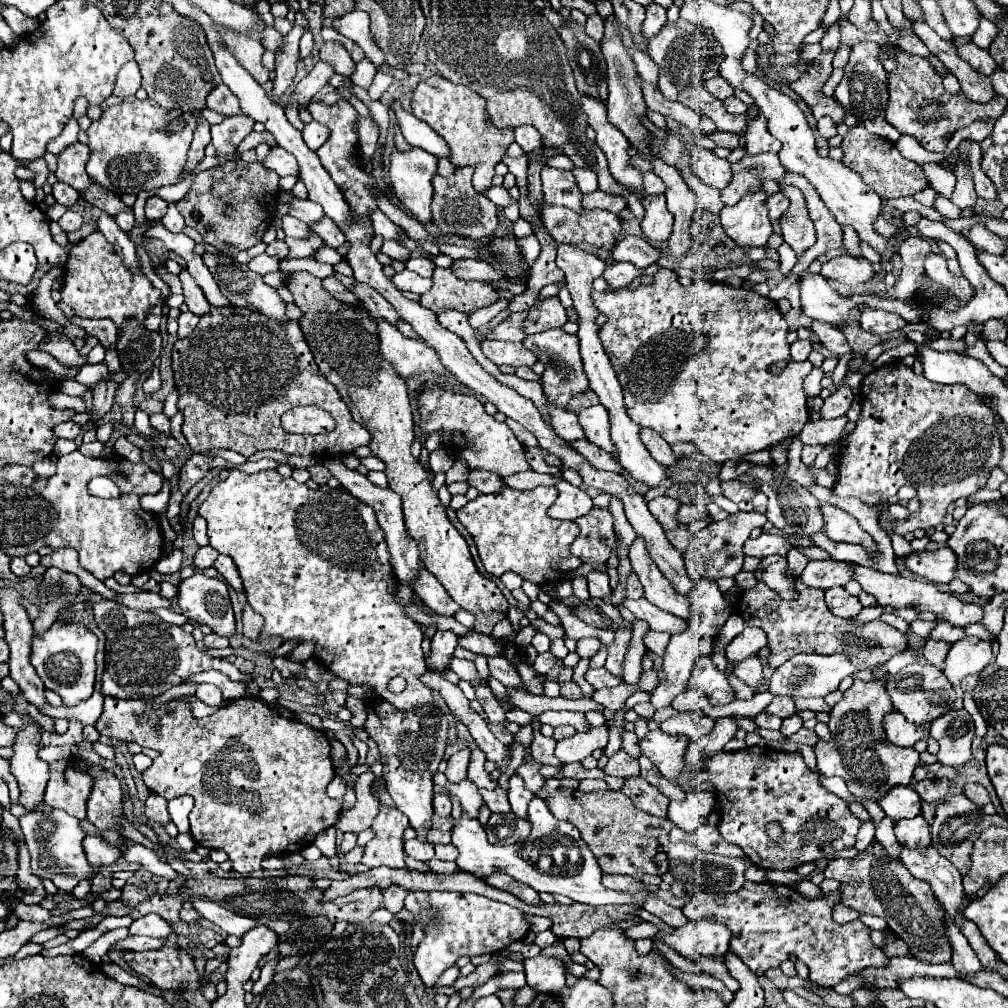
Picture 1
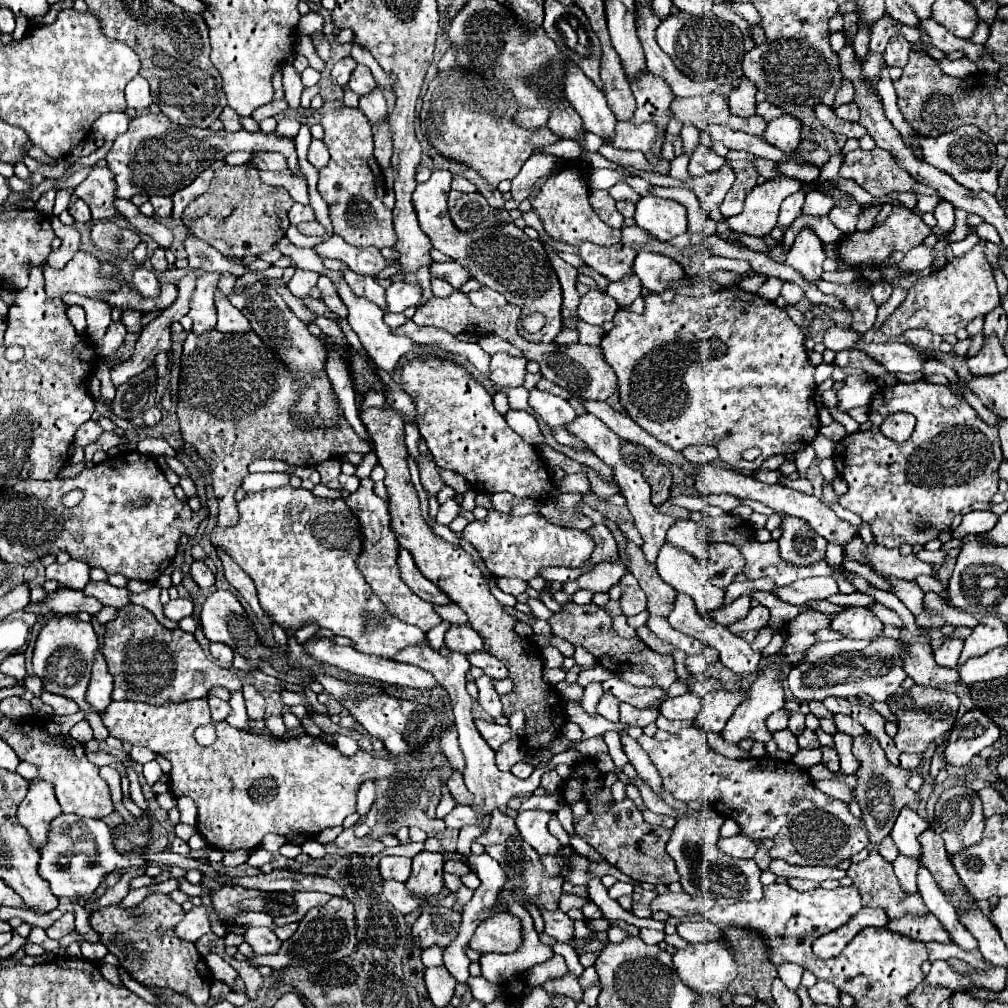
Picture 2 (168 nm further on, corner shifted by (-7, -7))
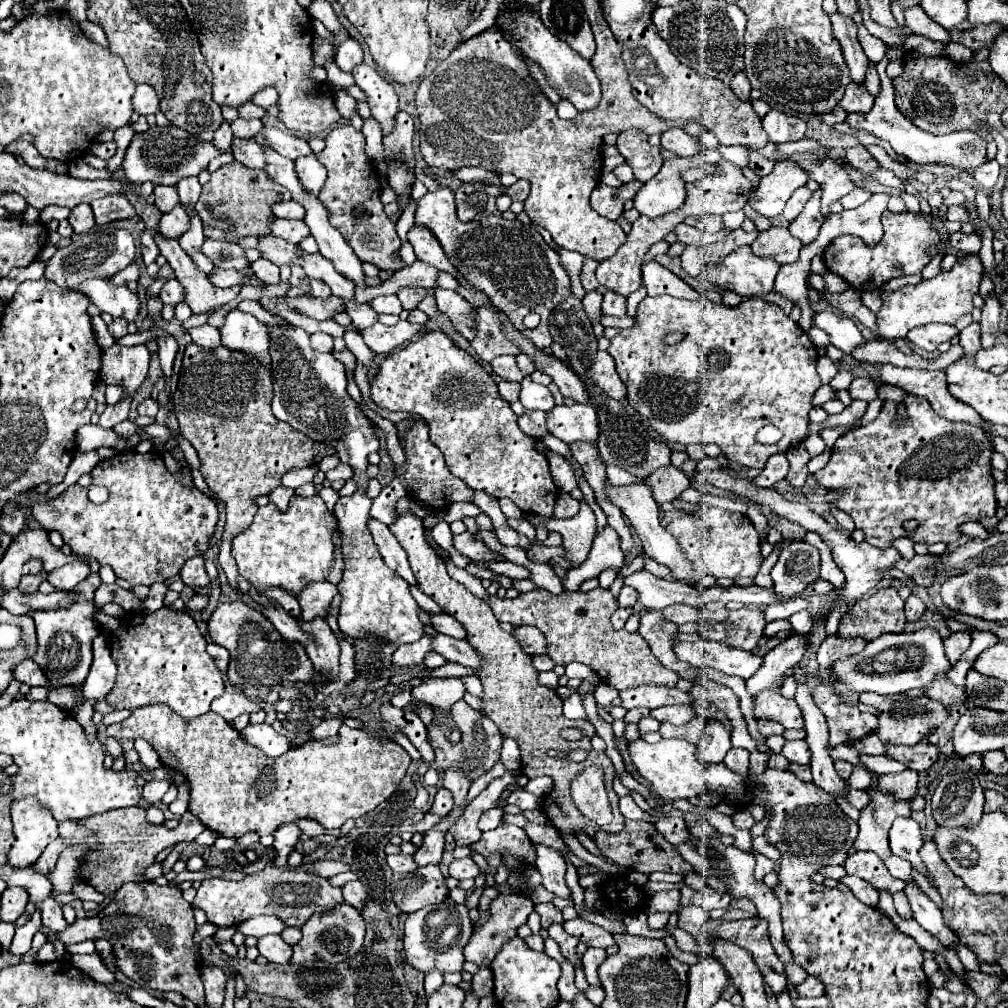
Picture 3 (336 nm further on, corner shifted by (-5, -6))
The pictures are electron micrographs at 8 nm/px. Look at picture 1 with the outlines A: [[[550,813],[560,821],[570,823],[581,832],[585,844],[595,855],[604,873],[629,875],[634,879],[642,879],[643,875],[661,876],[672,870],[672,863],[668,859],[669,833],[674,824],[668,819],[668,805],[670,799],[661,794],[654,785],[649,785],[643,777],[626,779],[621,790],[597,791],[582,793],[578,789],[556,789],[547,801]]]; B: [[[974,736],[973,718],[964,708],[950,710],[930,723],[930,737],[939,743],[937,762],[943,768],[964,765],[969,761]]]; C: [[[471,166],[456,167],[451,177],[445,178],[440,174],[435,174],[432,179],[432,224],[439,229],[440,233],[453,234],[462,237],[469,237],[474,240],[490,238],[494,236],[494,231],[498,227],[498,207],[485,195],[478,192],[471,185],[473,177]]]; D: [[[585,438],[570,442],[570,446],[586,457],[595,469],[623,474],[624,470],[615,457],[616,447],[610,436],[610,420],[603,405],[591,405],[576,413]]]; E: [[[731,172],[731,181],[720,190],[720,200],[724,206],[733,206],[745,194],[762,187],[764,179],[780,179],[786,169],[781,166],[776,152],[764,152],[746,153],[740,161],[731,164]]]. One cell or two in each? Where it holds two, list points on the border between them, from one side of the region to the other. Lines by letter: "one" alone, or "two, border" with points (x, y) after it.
A: two, border (619, 790), (638, 809), (654, 816), (666, 817)
B: one
C: one
D: two, border (584, 438), (598, 446), (612, 456)
E: one

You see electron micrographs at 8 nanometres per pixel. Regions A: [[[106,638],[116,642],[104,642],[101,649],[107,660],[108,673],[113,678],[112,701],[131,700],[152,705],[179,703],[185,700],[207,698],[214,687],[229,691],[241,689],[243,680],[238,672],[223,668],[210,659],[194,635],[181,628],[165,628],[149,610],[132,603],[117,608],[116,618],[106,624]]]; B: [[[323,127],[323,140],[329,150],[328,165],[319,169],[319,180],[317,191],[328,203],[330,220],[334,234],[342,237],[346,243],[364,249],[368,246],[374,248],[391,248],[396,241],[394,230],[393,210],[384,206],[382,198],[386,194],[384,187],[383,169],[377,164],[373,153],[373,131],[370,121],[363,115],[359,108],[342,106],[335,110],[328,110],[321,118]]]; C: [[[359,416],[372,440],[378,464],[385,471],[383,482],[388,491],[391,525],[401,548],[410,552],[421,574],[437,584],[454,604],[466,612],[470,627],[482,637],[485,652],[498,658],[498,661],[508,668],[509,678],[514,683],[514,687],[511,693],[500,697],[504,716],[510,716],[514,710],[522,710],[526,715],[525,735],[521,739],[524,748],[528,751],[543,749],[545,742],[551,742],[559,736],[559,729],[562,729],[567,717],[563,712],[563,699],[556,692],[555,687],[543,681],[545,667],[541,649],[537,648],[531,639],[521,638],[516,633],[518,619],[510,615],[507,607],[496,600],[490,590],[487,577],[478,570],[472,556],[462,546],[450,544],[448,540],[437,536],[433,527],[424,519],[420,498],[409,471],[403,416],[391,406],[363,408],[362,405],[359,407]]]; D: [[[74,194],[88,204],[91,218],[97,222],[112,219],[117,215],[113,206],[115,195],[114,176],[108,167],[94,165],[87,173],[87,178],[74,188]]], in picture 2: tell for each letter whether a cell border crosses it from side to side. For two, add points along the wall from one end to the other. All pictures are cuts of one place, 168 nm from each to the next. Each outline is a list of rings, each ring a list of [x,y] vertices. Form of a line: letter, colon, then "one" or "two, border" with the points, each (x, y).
A: one
B: one
C: one
D: one

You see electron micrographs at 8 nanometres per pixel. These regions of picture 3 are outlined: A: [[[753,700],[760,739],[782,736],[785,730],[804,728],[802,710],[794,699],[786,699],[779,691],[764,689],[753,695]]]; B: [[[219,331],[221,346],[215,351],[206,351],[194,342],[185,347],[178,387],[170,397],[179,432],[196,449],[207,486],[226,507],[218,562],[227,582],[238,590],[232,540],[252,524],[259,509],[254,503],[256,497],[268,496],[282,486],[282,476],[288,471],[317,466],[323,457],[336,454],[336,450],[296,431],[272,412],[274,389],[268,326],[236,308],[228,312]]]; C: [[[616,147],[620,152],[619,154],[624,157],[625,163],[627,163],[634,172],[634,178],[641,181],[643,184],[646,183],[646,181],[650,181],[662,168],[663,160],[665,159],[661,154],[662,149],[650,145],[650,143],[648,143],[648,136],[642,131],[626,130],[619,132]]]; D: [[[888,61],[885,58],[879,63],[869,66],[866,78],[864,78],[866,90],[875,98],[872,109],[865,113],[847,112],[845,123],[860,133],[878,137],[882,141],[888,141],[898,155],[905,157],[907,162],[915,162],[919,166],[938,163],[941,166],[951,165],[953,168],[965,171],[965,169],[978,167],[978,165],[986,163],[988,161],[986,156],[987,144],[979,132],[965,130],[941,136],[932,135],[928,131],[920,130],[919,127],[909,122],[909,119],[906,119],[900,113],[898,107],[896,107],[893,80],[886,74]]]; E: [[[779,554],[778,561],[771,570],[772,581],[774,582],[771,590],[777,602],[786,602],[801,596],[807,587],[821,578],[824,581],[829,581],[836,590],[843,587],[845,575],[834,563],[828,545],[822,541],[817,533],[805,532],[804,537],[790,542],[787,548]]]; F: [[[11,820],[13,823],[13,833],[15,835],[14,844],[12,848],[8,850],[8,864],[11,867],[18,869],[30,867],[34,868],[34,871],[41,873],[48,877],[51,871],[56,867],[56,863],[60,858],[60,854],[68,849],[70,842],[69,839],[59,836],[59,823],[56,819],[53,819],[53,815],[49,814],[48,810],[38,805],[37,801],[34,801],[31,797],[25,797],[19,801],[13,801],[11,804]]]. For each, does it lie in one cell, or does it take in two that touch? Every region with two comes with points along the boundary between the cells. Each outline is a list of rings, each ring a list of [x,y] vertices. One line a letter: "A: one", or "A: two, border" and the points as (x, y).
A: two, border (758, 720), (765, 718), (776, 721), (784, 730)
B: two, border (221, 346), (223, 345), (230, 350), (239, 350), (255, 358), (266, 369), (270, 370)
C: one
D: two, border (875, 65), (880, 88), (874, 97)
E: two, border (800, 540), (809, 542), (817, 551), (819, 555), (818, 574), (821, 577)
F: two, border (58, 837), (52, 840), (30, 865)

